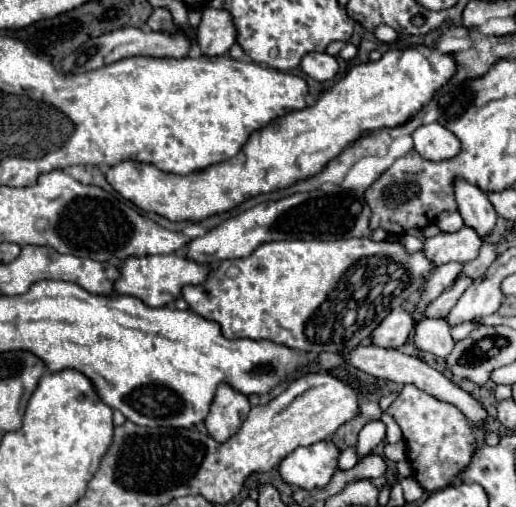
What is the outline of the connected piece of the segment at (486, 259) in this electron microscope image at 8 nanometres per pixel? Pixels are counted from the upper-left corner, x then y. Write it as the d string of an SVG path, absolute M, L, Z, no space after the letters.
M485 242L479 256L473 262L467 262L463 272L459 276L469 276L469 278L481 278L481 274L485 274L485 270L489 270L489 266L495 262L497 258L497 244Z

